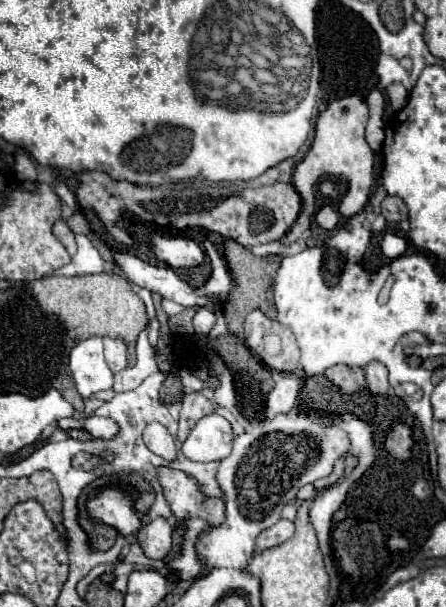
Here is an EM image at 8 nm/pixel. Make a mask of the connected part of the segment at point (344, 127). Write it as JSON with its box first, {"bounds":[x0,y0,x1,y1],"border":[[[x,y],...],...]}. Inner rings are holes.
{"bounds":[281,95,375,245],"border":[[[357,95],[335,99],[327,105],[325,111],[319,113],[311,149],[305,155],[305,159],[295,165],[295,171],[293,171],[293,185],[299,191],[299,195],[303,197],[303,209],[301,209],[299,219],[295,221],[295,225],[283,235],[283,239],[281,239],[283,245],[291,245],[311,227],[313,215],[321,201],[317,187],[323,179],[327,179],[325,175],[331,175],[331,179],[339,179],[339,181],[347,183],[347,191],[341,195],[341,199],[337,203],[337,211],[343,217],[353,217],[363,211],[363,207],[369,199],[371,185],[373,185],[373,161],[375,161],[375,153],[367,145],[365,135],[363,135],[367,119],[369,119],[367,103]]]}

